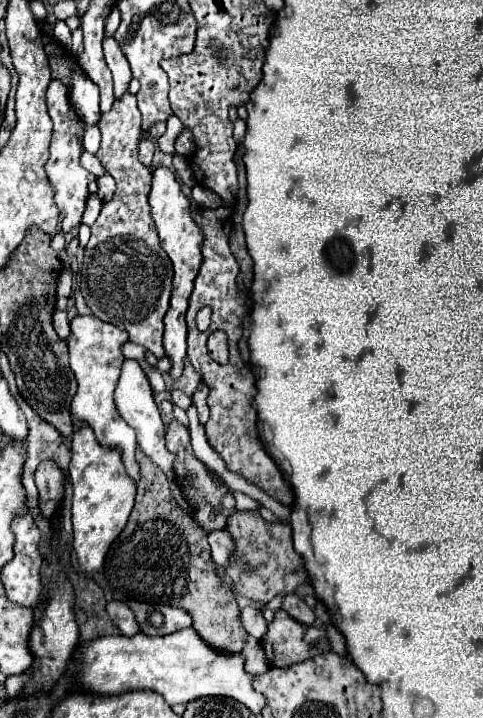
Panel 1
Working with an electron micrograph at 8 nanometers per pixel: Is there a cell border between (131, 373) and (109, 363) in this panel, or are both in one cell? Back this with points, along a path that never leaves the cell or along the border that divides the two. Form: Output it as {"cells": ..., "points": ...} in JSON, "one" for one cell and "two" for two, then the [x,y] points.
{"cells":"two","points":[[125,358],[114,391],[115,412],[118,412],[119,416],[130,427],[135,429],[139,451]]}

